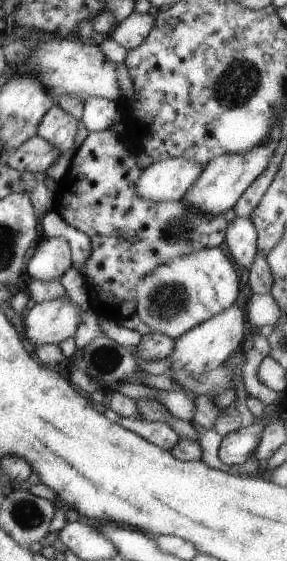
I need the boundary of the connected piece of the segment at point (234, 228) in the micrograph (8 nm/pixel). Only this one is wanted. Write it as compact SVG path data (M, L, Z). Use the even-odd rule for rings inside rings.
M236 217L236 220L227 224L225 236L226 244L230 248L230 254L242 268L252 266L258 253L258 233L249 218Z

